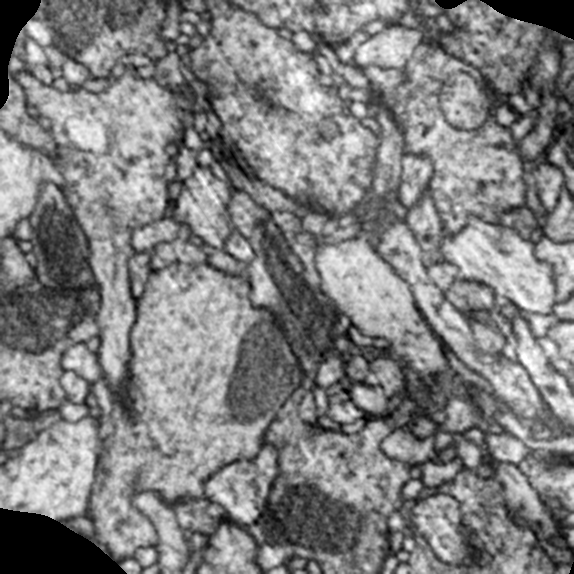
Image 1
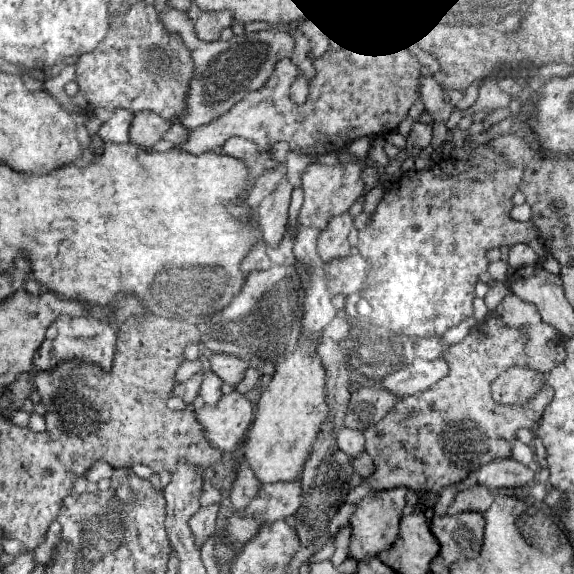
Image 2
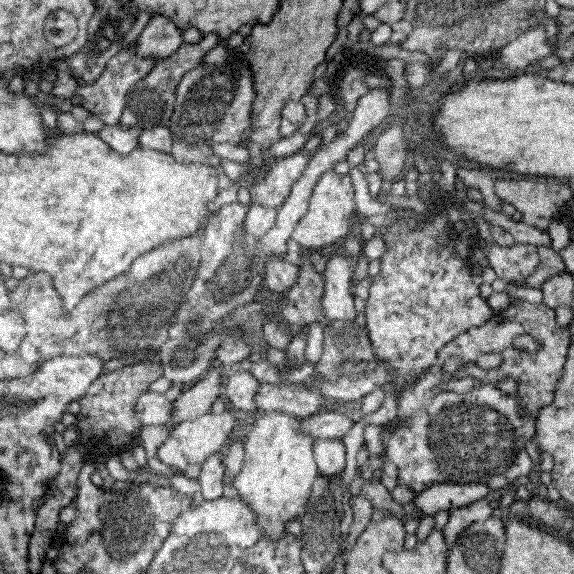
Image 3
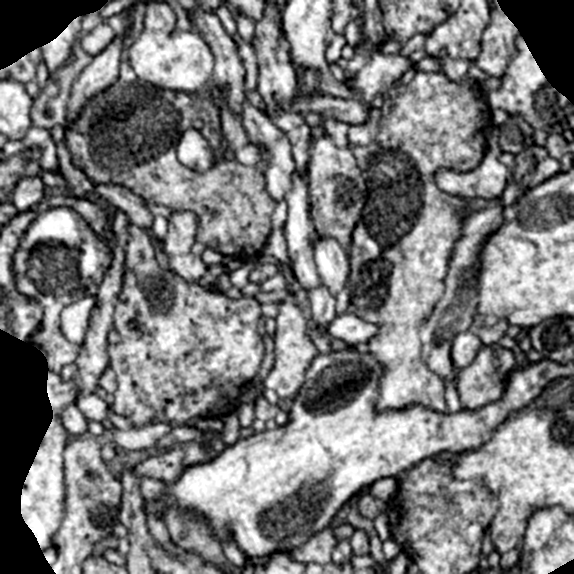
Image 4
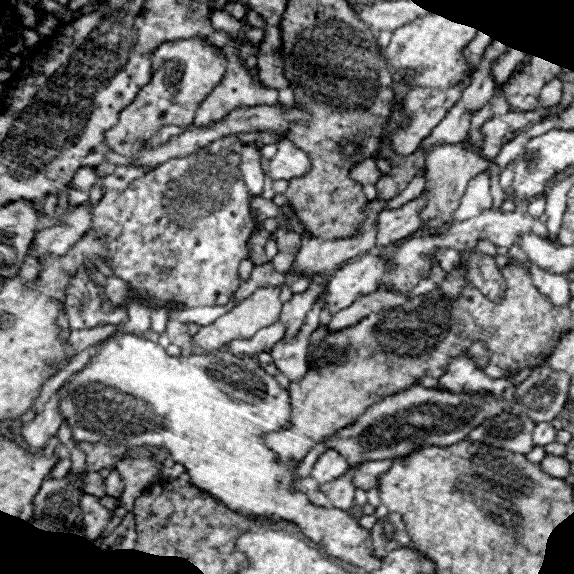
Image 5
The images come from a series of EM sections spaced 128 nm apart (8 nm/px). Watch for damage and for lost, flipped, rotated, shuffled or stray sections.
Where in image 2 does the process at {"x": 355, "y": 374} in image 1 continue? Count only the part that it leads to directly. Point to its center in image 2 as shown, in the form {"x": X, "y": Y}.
{"x": 250, "y": 380}

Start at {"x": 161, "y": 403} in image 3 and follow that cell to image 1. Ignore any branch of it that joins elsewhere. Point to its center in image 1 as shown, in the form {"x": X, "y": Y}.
{"x": 342, "y": 407}

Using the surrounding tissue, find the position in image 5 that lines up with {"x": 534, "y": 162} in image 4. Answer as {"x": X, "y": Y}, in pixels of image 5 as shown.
{"x": 526, "y": 428}

